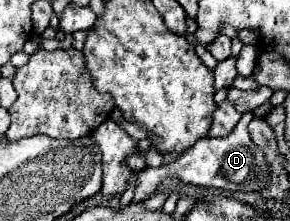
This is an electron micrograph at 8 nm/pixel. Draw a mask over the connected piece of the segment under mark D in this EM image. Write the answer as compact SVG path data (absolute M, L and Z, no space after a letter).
M243 114L243 118L239 120L239 126L235 126L235 130L229 136L203 138L203 142L197 142L195 146L191 146L191 150L181 154L171 164L161 164L157 168L145 168L139 174L133 202L141 202L141 200L149 198L155 192L155 188L159 186L159 182L169 176L175 176L187 184L211 186L211 188L221 188L221 190L229 190L229 192L261 192L271 182L271 168L265 160L263 150L259 146L255 146L255 142L251 140L251 136L247 132L247 124L251 122L251 118L253 118L253 114Z

